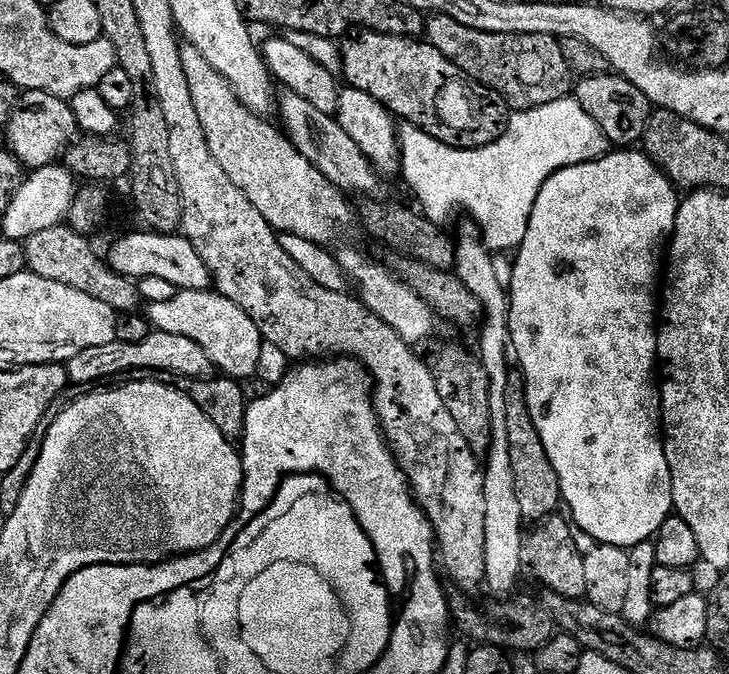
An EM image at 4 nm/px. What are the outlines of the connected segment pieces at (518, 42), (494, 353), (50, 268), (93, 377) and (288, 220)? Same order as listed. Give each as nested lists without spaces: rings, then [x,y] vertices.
[[[433,15],[427,21],[426,40],[458,66],[458,70],[494,90],[508,103],[509,109],[517,112],[565,99],[574,88],[572,72],[577,72],[580,78],[603,76],[610,68],[598,50],[578,38],[559,40],[546,34],[483,33],[440,15]]]
[[[467,222],[460,228],[460,237],[455,237],[454,245],[456,252],[454,273],[461,280],[462,285],[470,290],[478,302],[484,307],[484,320],[478,329],[480,335],[480,353],[478,359],[482,370],[486,370],[488,379],[488,390],[490,394],[490,426],[492,427],[492,444],[488,447],[486,459],[488,462],[483,465],[486,498],[486,540],[485,558],[486,574],[485,585],[487,591],[490,590],[496,596],[508,595],[516,586],[520,576],[522,577],[524,563],[522,562],[522,542],[525,538],[526,521],[522,514],[521,507],[518,506],[517,491],[514,490],[514,466],[510,462],[510,438],[506,430],[506,394],[508,393],[508,374],[510,371],[510,314],[508,305],[510,303],[510,292],[500,281],[500,276],[496,273],[496,264],[493,253],[482,243],[482,237],[475,223]]]
[[[61,226],[50,230],[38,230],[28,240],[23,241],[26,254],[27,271],[38,278],[46,278],[50,282],[62,282],[62,286],[70,286],[74,290],[82,290],[82,294],[90,294],[90,298],[98,298],[98,302],[106,302],[118,314],[135,313],[140,307],[140,292],[135,283],[127,276],[120,276],[92,249],[87,235],[78,233],[72,228]]]
[[[152,330],[148,337],[140,342],[122,342],[115,340],[106,346],[90,346],[90,350],[82,350],[82,354],[74,354],[74,358],[66,361],[68,378],[73,385],[96,386],[99,380],[107,376],[120,376],[123,372],[136,372],[132,374],[160,374],[156,372],[169,372],[175,378],[186,380],[203,380],[214,372],[214,366],[198,346],[198,342],[190,342],[190,338],[182,338],[182,334],[166,334]]]
[[[185,43],[180,49],[180,58],[210,154],[218,158],[218,166],[226,170],[230,182],[246,194],[250,206],[254,206],[277,233],[289,232],[331,249],[332,244],[343,238],[344,228],[351,226],[352,216],[354,220],[354,208],[348,205],[345,193],[324,179],[277,125],[276,129],[267,124],[269,121],[265,117],[242,106],[230,82],[226,82],[226,78],[222,78],[222,74],[218,74],[194,46]]]

